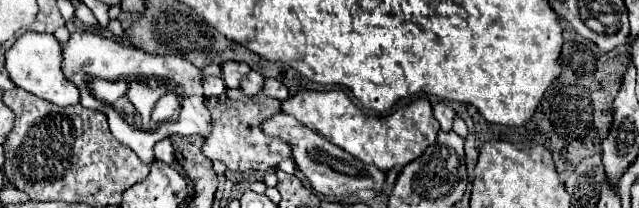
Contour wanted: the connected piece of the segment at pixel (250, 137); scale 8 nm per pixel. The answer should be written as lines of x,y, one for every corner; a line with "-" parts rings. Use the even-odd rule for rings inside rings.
226,90
216,98
206,100
206,108
212,114
212,134
206,138
204,152
210,160
220,160
232,172
246,172
246,170
270,170
280,160
290,158
290,148
284,142
274,142
274,138
266,138
262,130
258,130
258,122
262,118
270,118
272,114
282,112
280,102
268,98
264,94
244,96
240,90

